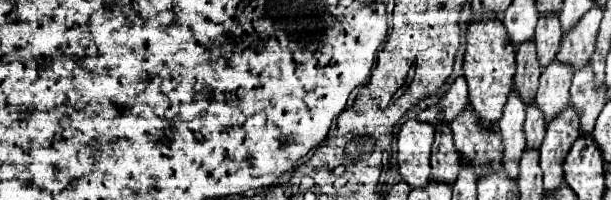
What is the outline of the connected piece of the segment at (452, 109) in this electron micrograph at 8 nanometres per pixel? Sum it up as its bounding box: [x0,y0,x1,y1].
[417,77,469,125]

